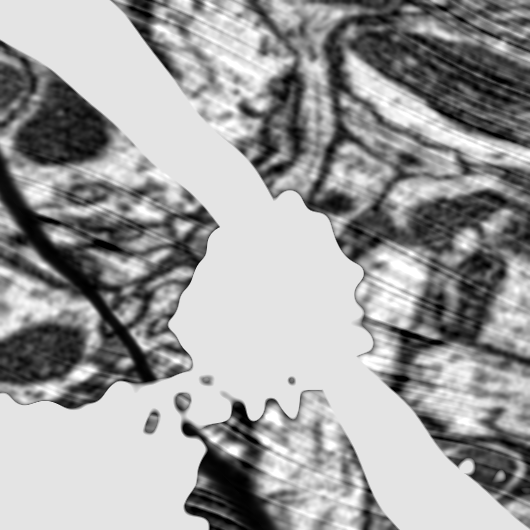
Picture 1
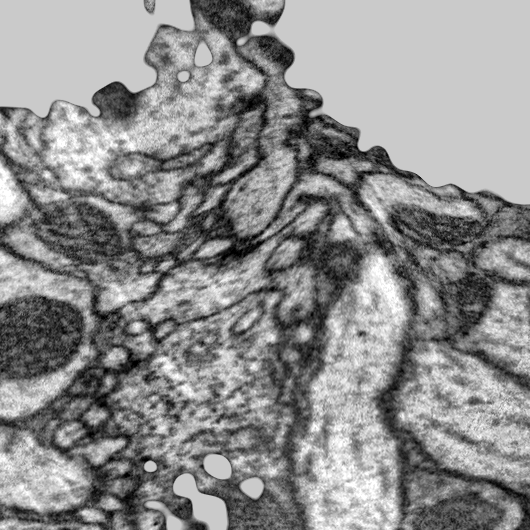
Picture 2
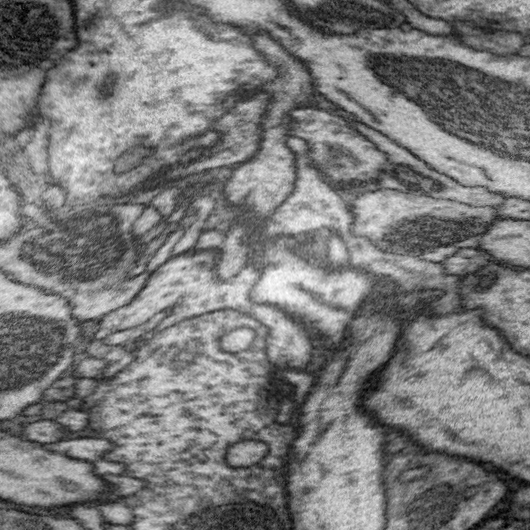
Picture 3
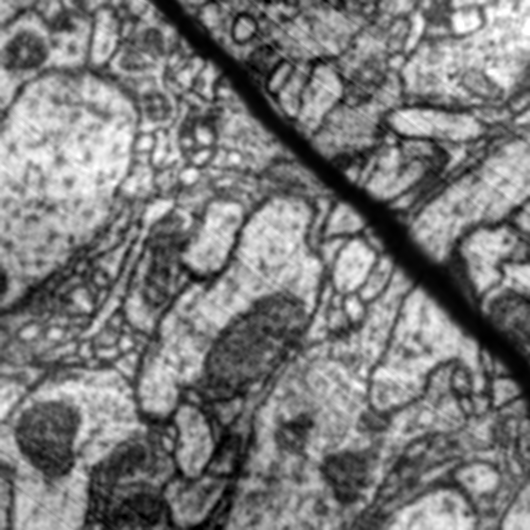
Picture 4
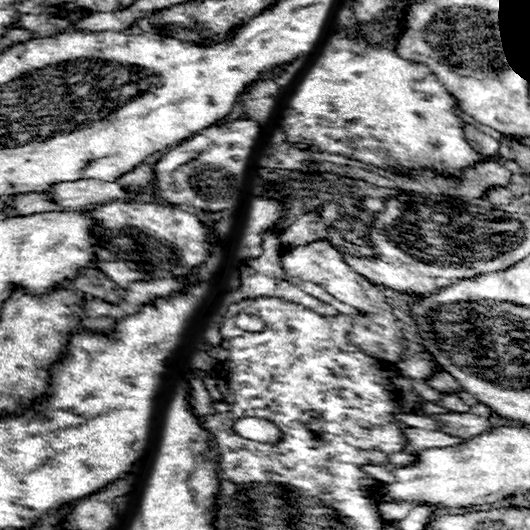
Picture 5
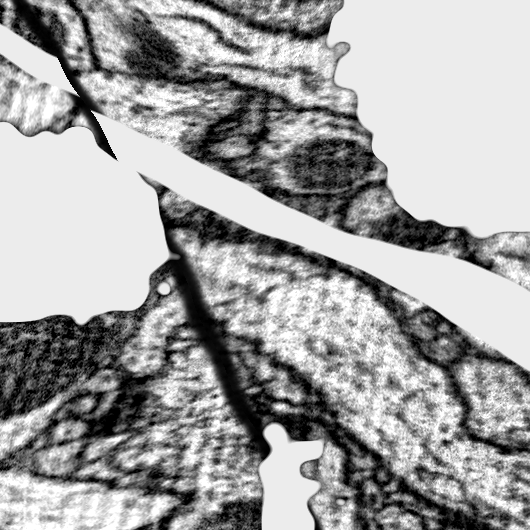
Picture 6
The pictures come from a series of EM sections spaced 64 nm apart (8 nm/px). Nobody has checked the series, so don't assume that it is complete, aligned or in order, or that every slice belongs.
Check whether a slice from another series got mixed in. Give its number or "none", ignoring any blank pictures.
4

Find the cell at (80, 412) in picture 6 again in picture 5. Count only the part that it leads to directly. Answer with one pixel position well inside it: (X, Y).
(443, 384)

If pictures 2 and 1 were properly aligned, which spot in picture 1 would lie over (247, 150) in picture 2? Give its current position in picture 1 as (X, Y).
(270, 149)

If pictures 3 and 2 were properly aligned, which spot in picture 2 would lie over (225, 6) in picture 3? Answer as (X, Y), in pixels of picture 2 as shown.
(217, 18)

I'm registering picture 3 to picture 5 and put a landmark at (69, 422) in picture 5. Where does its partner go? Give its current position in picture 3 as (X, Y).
(482, 377)

